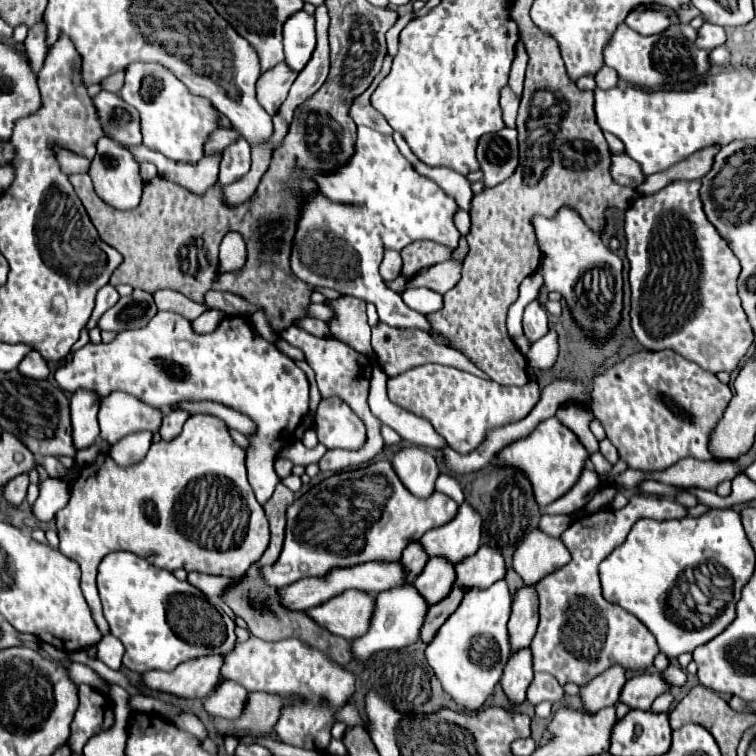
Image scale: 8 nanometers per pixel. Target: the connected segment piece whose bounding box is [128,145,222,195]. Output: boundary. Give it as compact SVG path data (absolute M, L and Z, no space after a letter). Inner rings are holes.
M138 145L138 147L128 147L128 151L134 155L136 163L144 163L144 161L152 161L158 165L158 173L164 175L166 179L172 179L174 183L180 183L184 187L188 187L190 191L196 191L198 195L204 193L210 183L218 181L218 165L222 159L222 153L214 153L202 159L202 163L198 163L196 167L188 165L188 163L172 163L170 159L166 159L164 155Z

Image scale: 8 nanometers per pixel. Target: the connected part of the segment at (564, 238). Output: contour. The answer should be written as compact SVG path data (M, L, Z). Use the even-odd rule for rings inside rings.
M562 207L554 219L546 219L546 217L534 217L532 219L534 225L534 233L536 233L536 243L540 247L540 265L538 271L540 275L544 275L544 287L548 291L558 291L570 311L574 313L574 317L578 319L578 323L584 325L586 331L590 331L592 335L596 335L598 339L604 339L608 335L608 331L612 331L618 321L620 321L620 311L622 311L622 259L618 255L614 255L600 239L600 235L596 235L586 223L584 219L572 209L572 207Z

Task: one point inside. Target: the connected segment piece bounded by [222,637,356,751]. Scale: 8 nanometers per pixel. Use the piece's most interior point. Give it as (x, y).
(314, 686)

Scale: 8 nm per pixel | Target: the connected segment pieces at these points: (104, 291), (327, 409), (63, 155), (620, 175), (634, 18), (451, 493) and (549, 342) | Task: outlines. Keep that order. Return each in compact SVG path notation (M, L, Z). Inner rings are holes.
M110 283L104 285L104 287L98 291L98 297L96 297L96 309L94 309L94 313L92 313L92 317L90 317L86 328L92 329L96 327L98 319L104 315L104 311L106 311L108 307L112 307L118 299L120 299L120 295L118 295L116 287L110 285Z
M340 397L322 399L314 423L320 443L328 449L356 449L364 445L364 423Z
M58 149L58 161L60 161L62 171L68 173L68 175L72 175L72 173L88 173L88 169L90 169L90 159L74 155L74 153L64 151L64 149Z
M626 153L612 155L612 169L610 171L612 171L612 177L618 185L626 185L632 189L642 185L646 179L640 165L634 159L630 159Z
M636 9L626 17L624 23L642 35L656 35L670 27L670 19L658 11L652 11L652 9L644 9L644 11Z
M442 473L442 475L436 479L436 491L446 493L446 495L448 495L448 497L452 497L456 503L462 503L462 501L464 501L462 487L460 487L458 479L456 479L456 477L452 477L452 475Z
M550 331L546 337L536 341L532 347L532 367L534 369L548 369L554 365L558 357L558 343L556 343L556 331Z

